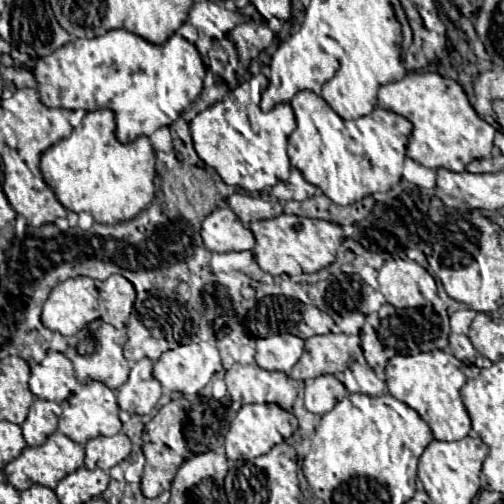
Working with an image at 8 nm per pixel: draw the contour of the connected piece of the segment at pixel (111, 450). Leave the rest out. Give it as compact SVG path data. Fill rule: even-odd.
M120 433L112 437L96 437L86 443L86 469L112 469L120 461L124 461L132 451L130 439Z

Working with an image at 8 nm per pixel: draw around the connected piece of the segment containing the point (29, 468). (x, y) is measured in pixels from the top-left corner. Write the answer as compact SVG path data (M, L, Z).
M56 431L56 433L52 433L46 439L44 445L40 445L40 447L26 447L20 453L20 457L16 457L14 461L10 461L4 467L4 475L14 485L14 489L18 489L18 491L24 491L24 489L28 489L34 483L40 483L44 487L56 489L60 479L64 479L66 475L74 473L82 465L84 465L84 447L74 443L72 439L68 439L64 433Z

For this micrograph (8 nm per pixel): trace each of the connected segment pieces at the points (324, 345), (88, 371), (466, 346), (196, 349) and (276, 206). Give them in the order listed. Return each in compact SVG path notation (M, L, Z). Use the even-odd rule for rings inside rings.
M344 333L316 335L306 339L304 355L294 365L292 379L312 379L326 373L344 371L352 362L351 355L361 354L360 337Z
M102 319L92 321L86 325L82 331L72 335L68 339L68 351L66 357L74 363L74 371L78 381L100 381L110 389L118 389L120 385L126 383L126 377L130 373L130 363L122 355L122 345L126 343L126 333L114 329L112 325L104 323Z
M456 333L450 335L450 353L454 357L458 357L466 365L472 365L476 361L476 357L478 357L478 353L472 347L470 339L466 335L456 335Z
M210 343L180 345L154 363L154 377L162 387L182 395L198 393L218 371L222 371L222 361L218 349Z
M234 193L226 201L244 225L250 225L252 221L258 221L258 219L272 219L272 217L282 215L282 205L276 199L272 203L272 201L256 199L256 197L250 197L250 195Z

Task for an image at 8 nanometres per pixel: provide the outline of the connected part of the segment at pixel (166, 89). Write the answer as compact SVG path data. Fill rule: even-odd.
M112 29L104 33L102 37L94 39L76 39L62 49L56 49L54 53L38 59L38 63L32 69L38 95L42 97L42 103L52 109L84 109L84 111L96 111L96 109L112 109L116 115L116 137L122 143L130 143L138 139L140 135L154 133L156 129L164 125L172 125L178 115L190 107L190 103L200 95L202 81L206 75L204 63L200 61L200 53L194 45L190 45L182 35L174 33L166 43L154 45L144 41L142 37L126 31L126 29Z

